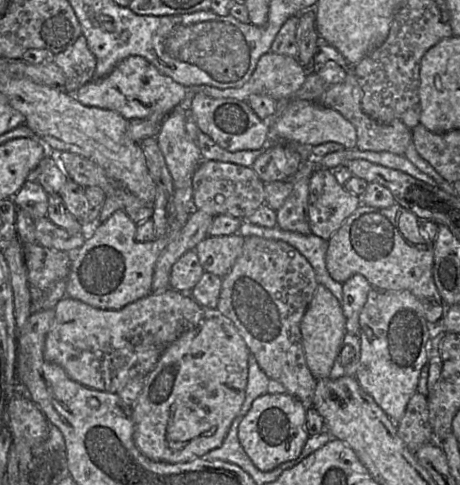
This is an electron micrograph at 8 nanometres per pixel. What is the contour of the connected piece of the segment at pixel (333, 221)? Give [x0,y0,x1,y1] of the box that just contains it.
[308,168,361,241]

